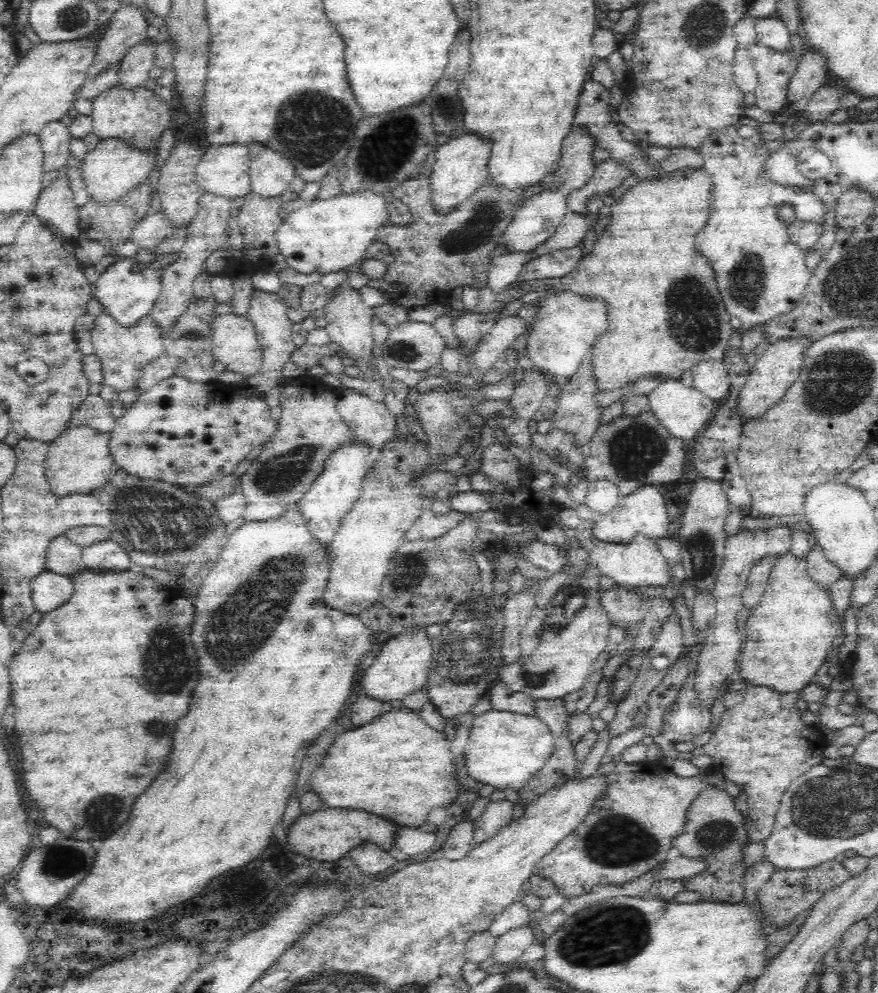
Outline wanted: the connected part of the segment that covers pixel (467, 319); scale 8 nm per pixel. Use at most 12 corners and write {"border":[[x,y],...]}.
{"border":[[467,313],[453,320],[459,342],[471,352],[502,314]]}

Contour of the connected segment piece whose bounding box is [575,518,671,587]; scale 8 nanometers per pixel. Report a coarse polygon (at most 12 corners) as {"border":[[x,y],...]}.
{"border":[[598,519],[575,528],[580,547],[603,576],[624,587],[669,584],[656,541],[594,535]]}

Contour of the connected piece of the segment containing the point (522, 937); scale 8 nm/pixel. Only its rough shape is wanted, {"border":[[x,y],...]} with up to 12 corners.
{"border":[[528,925],[505,932],[492,950],[493,964],[520,960],[533,941]]}

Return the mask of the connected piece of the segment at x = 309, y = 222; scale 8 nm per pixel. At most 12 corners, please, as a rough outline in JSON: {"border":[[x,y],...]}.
{"border":[[368,192],[314,199],[276,229],[300,274],[353,269],[386,224]]}

